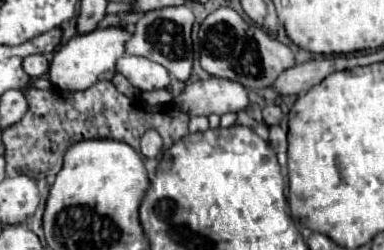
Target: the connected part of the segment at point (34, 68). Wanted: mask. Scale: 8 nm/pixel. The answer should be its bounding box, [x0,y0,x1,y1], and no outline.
[23,55,49,79]

